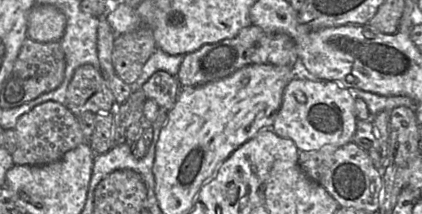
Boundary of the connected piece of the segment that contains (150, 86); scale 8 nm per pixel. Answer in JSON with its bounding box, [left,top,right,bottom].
[141,71,181,111]

